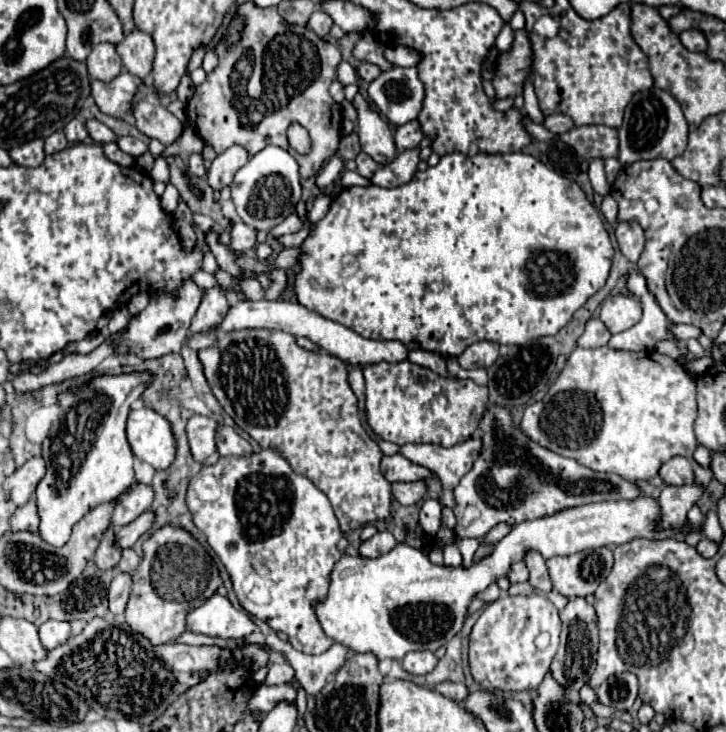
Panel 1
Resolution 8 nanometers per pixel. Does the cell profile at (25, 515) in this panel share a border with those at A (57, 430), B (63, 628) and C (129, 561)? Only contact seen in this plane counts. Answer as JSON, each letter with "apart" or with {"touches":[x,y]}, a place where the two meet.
{"A":{"touches":[37,513]},"B":"apart","C":"apart"}

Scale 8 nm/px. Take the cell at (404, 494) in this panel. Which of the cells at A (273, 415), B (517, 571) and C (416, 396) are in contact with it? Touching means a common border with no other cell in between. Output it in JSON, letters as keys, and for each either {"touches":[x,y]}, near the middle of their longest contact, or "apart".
{"A":{"touches":[391,491]},"B":"apart","C":"apart"}

